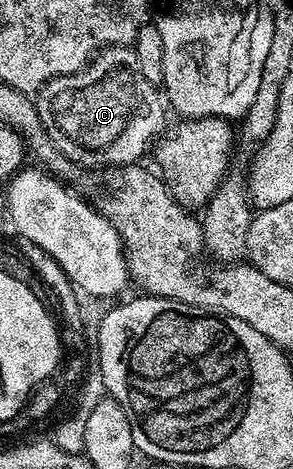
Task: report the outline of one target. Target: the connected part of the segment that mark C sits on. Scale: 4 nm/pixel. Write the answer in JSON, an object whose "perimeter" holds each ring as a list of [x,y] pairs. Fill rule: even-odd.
{"perimeter":[[[112,44],[111,47],[96,52],[81,72],[53,78],[39,89],[34,102],[37,114],[51,139],[60,149],[71,151],[72,165],[84,164],[87,168],[103,168],[102,170],[142,161],[142,156],[146,152],[148,155],[149,149],[164,131],[163,119],[168,112],[160,89],[151,84],[145,74],[141,74],[134,47],[125,44]]]}

